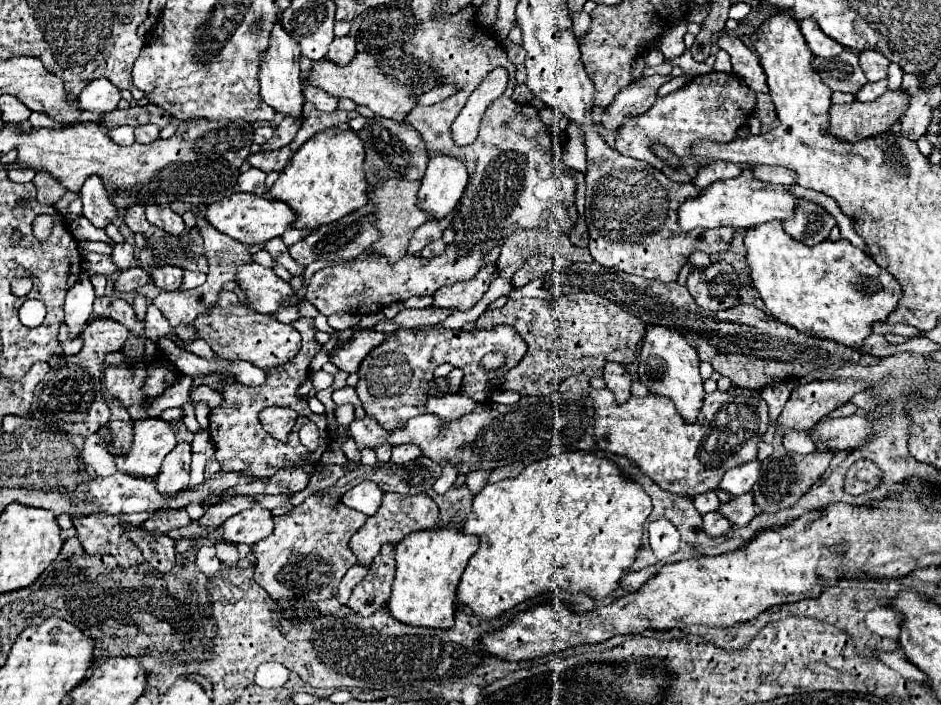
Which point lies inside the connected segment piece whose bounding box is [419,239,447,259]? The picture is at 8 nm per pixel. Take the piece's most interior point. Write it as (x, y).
(437, 247)

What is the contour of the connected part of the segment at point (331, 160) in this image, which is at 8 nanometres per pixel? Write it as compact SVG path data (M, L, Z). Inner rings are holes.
M323 131L311 137L279 173L275 185L267 191L269 199L287 203L297 219L291 227L301 231L315 231L321 225L339 221L341 217L361 209L367 203L367 181L363 173L365 149L357 133L345 131Z

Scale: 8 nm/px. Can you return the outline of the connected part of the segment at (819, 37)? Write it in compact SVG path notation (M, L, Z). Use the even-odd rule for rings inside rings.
M805 19L799 25L801 25L801 33L803 33L809 49L813 51L813 55L835 57L835 55L839 55L843 51L843 45L837 45L837 41L833 41L825 33L821 33L819 25L813 19Z

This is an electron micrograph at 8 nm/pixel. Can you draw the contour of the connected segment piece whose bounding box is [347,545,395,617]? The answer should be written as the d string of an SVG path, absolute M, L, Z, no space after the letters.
M385 545L381 553L375 557L375 561L369 565L369 573L353 589L353 595L347 605L361 617L373 615L377 609L387 605L391 597L393 575L395 575L395 547Z

